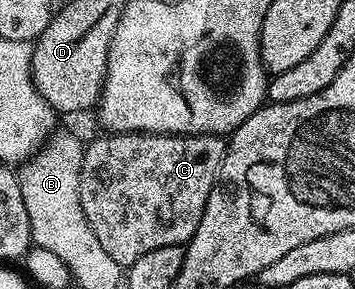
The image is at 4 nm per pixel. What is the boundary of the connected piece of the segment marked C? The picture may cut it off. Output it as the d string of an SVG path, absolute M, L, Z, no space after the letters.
M106 133L101 137L103 139L94 139L91 143L85 144L83 163L80 169L80 203L92 231L96 233L100 244L104 245L109 257L118 262L121 268L129 269L136 261L140 261L140 257L144 257L144 253L152 253L152 249L164 249L164 245L182 247L189 243L190 238L200 225L200 217L204 217L208 197L212 193L215 183L218 182L218 174L226 156L227 140L221 135L156 135L153 133Z

